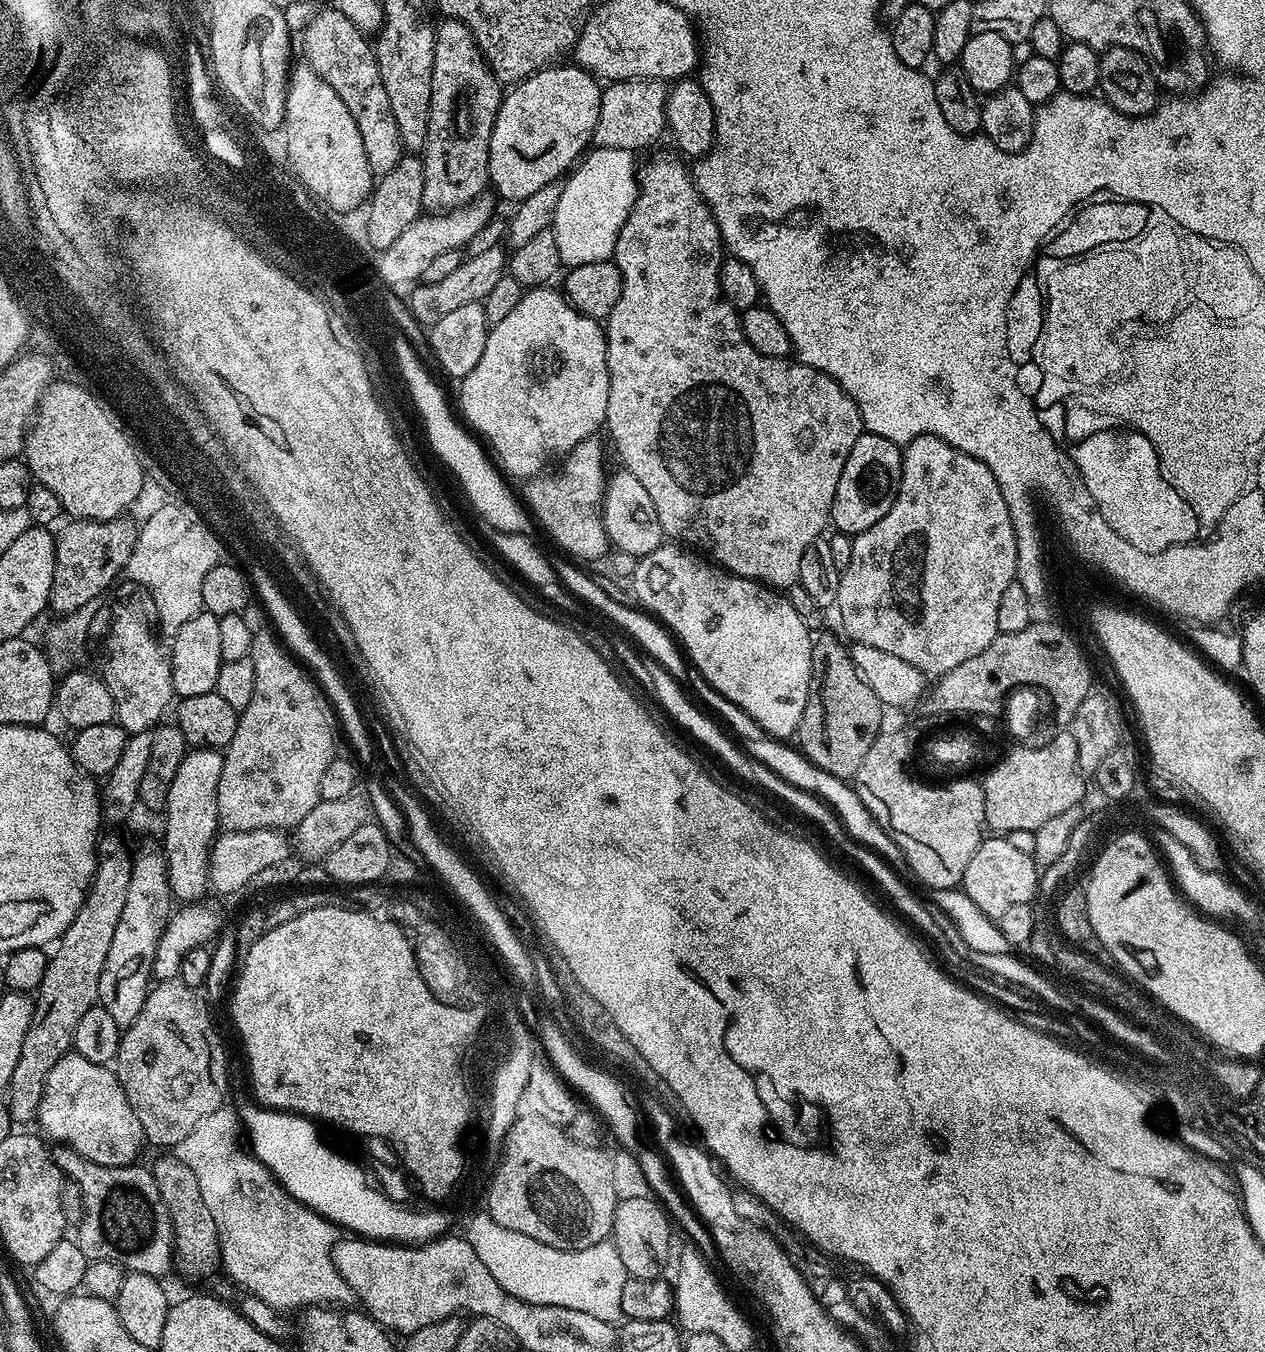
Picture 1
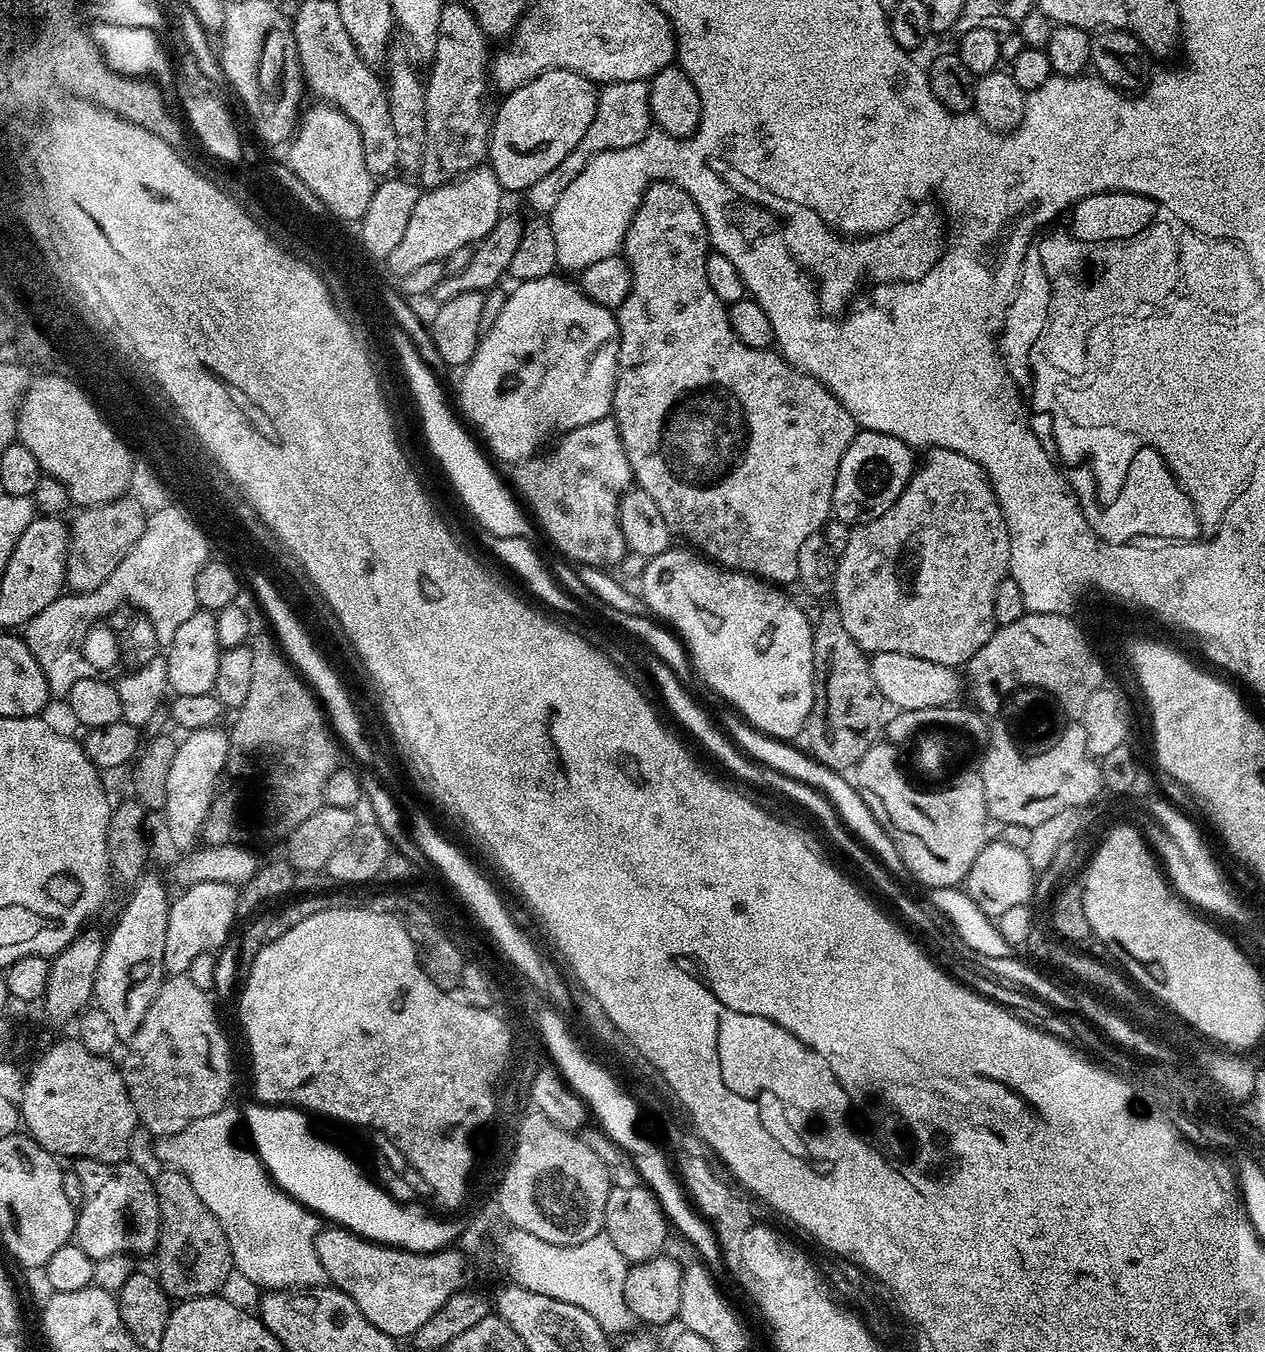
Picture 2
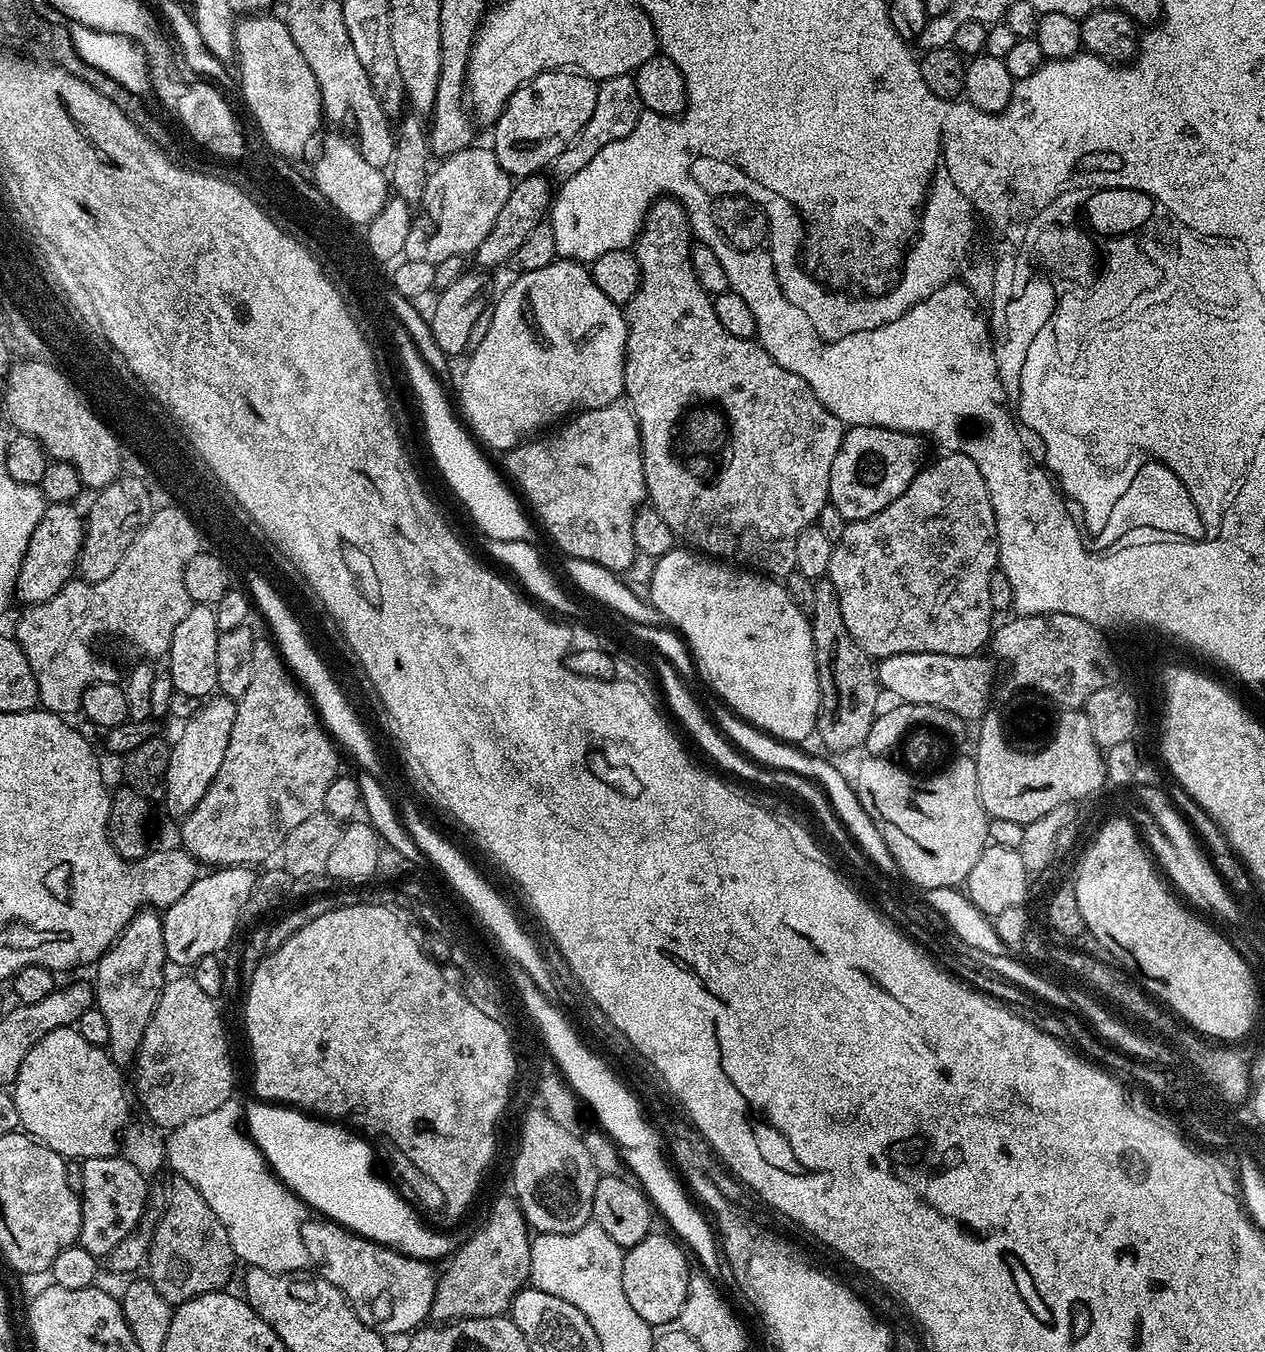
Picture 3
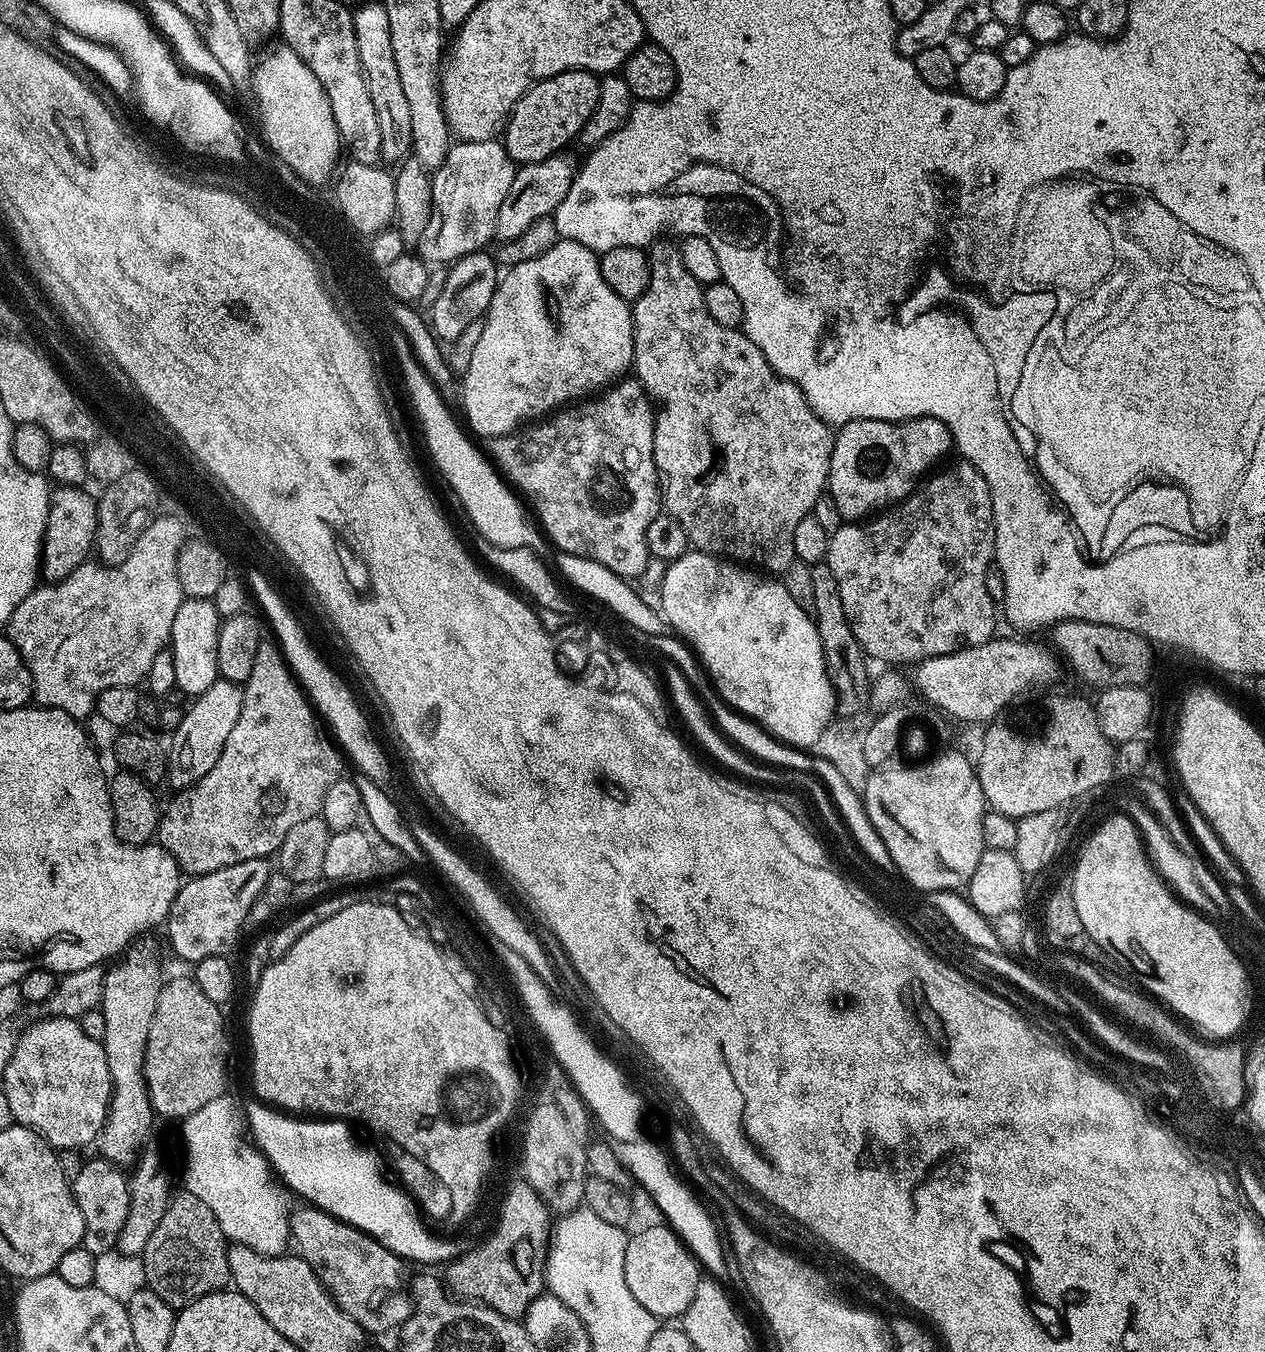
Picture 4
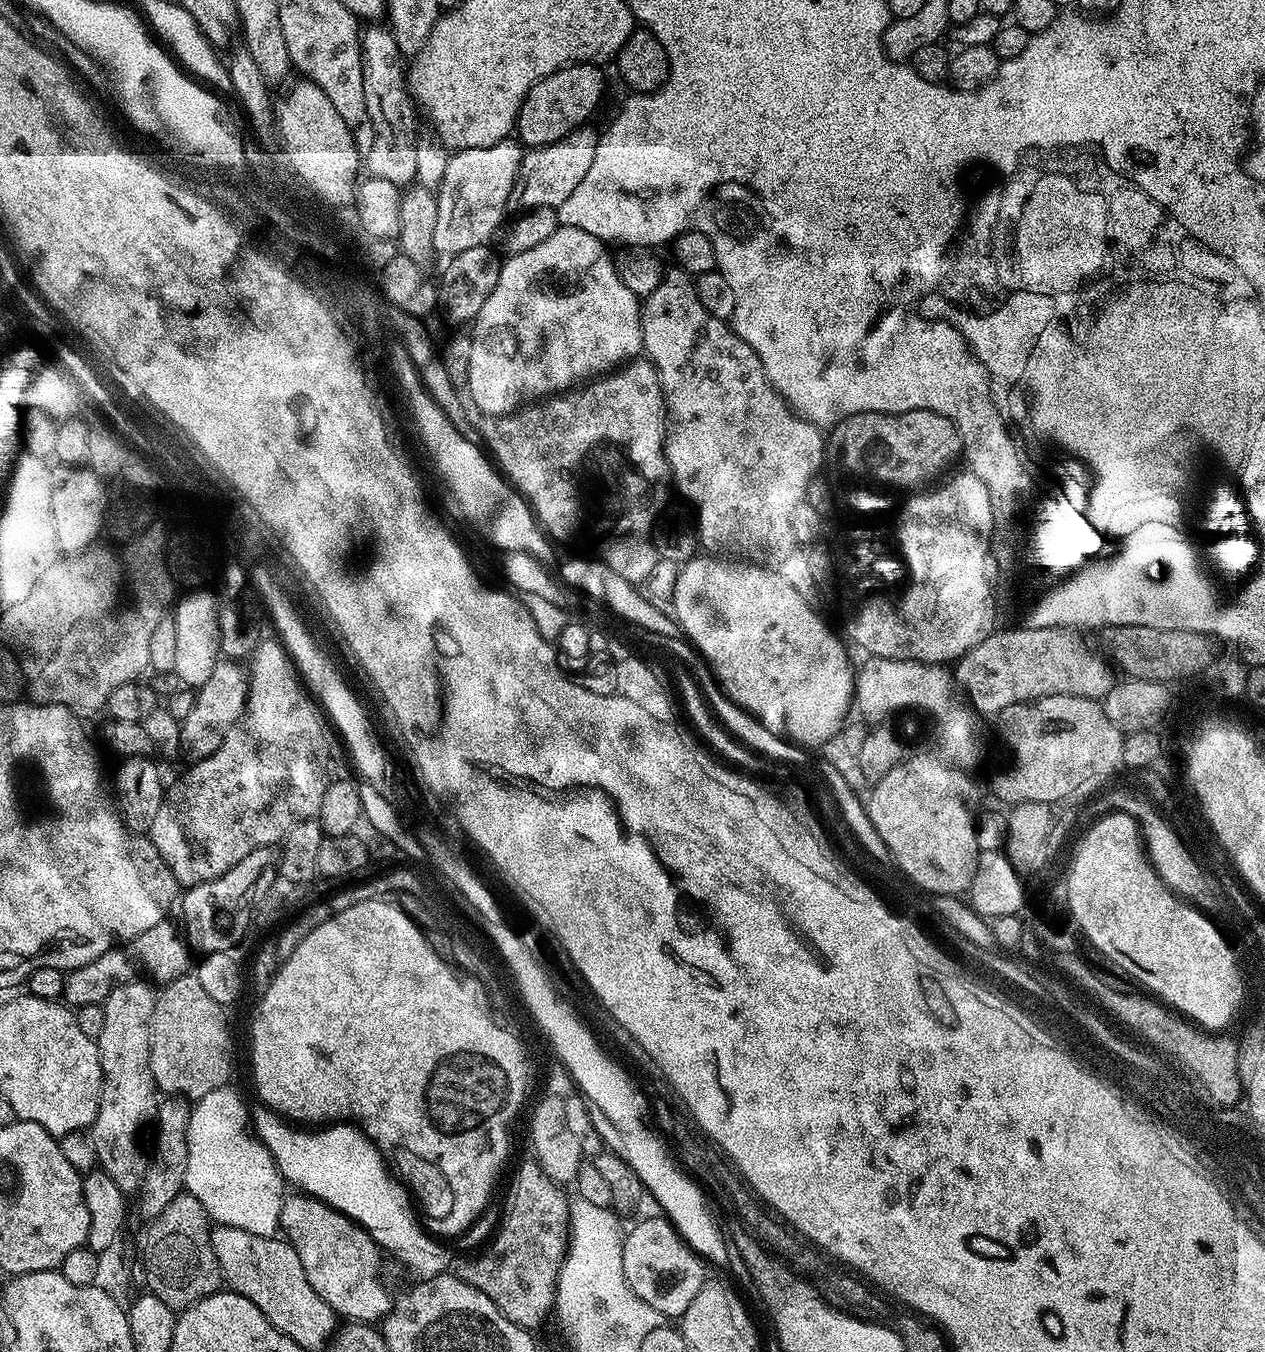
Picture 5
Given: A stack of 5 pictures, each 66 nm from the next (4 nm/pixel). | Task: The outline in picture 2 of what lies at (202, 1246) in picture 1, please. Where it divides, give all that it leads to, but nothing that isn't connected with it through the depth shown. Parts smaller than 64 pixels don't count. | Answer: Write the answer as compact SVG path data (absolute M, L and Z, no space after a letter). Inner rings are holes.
M165 1167L163 1171L155 1173L154 1176L158 1210L160 1211L160 1237L154 1253L154 1261L156 1260L154 1275L163 1286L164 1293L176 1302L217 1295L221 1291L220 1287L231 1276L234 1276L230 1242L226 1238L218 1218L214 1218L214 1214L210 1214L210 1206L206 1206L206 1202L202 1202L202 1198L198 1198L194 1186L190 1186L190 1178L186 1178L186 1174L182 1174L177 1168Z

